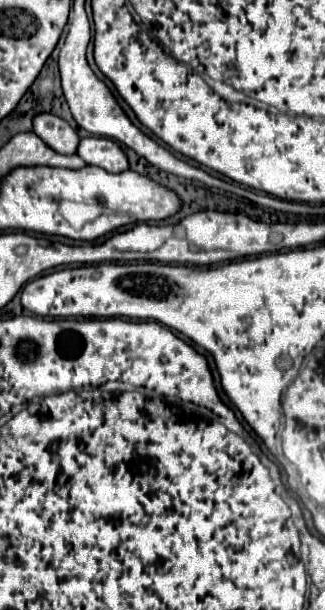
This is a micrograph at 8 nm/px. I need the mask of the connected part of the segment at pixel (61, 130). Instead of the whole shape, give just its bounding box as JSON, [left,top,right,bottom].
[33,114,79,154]

